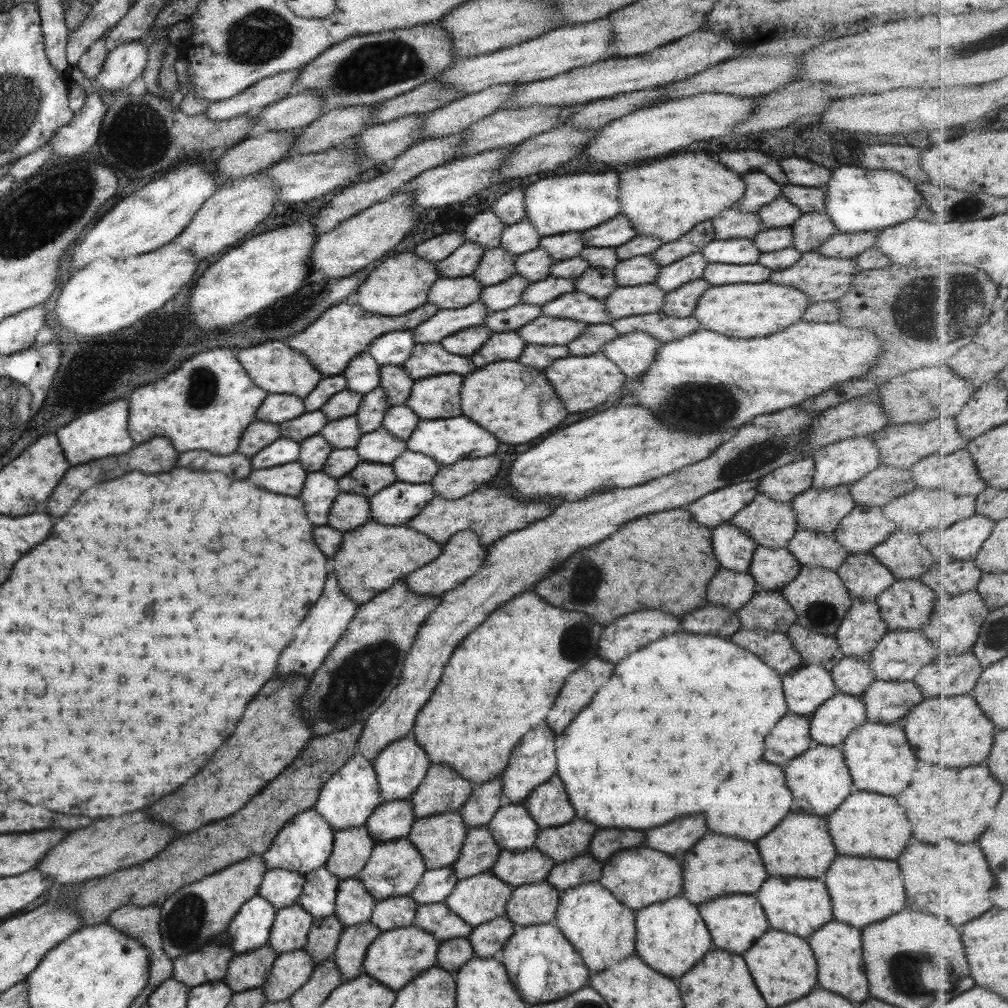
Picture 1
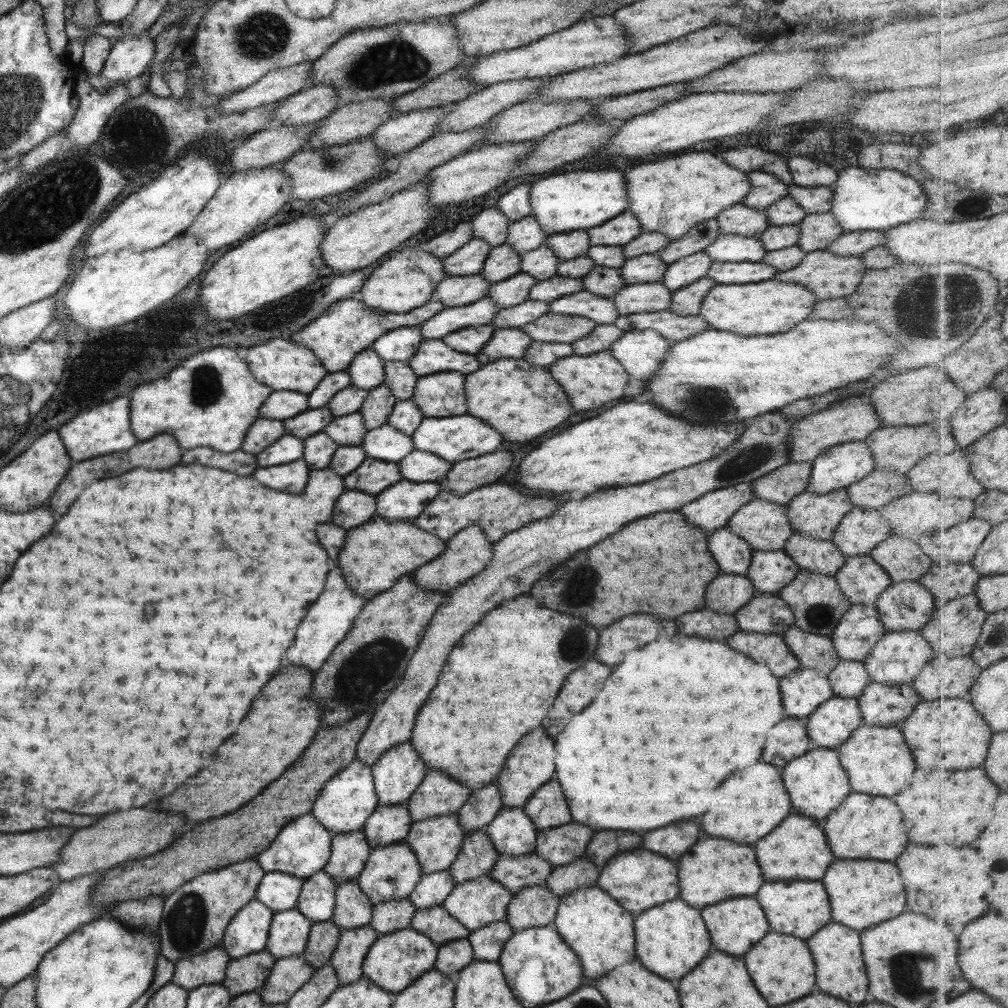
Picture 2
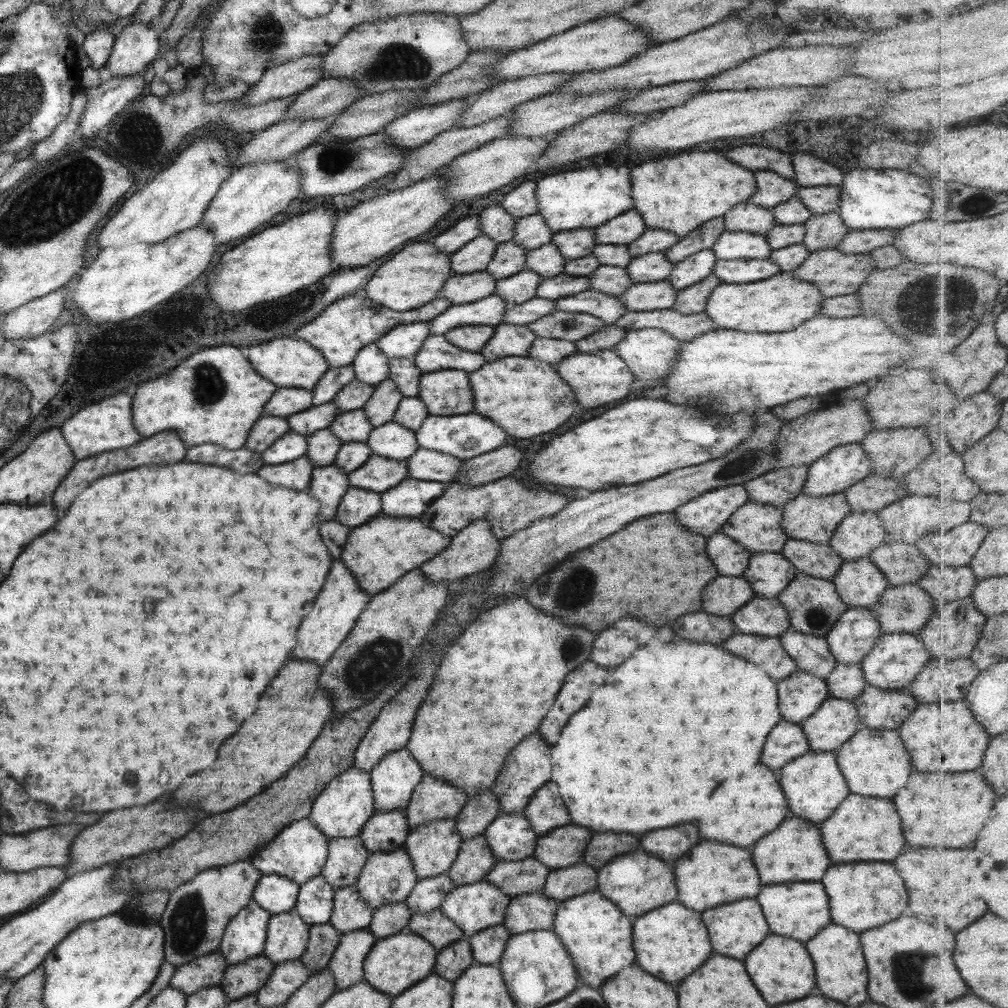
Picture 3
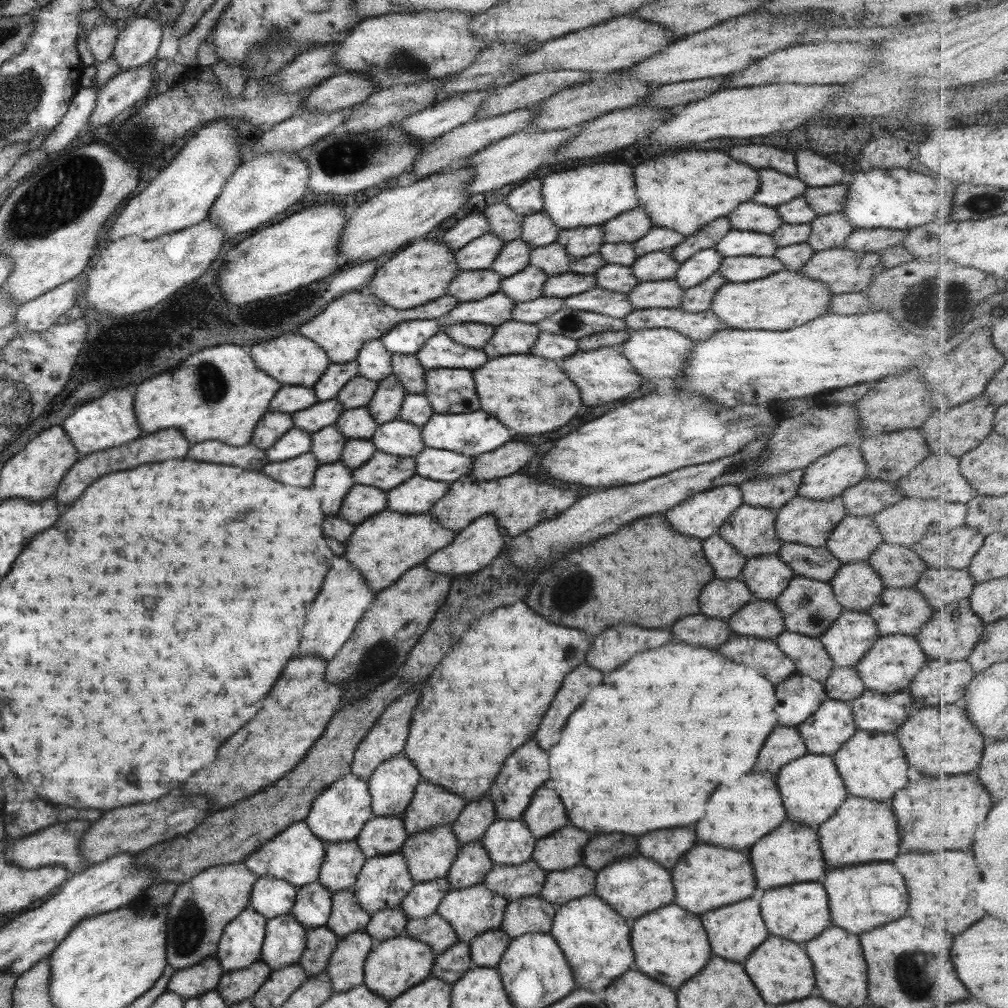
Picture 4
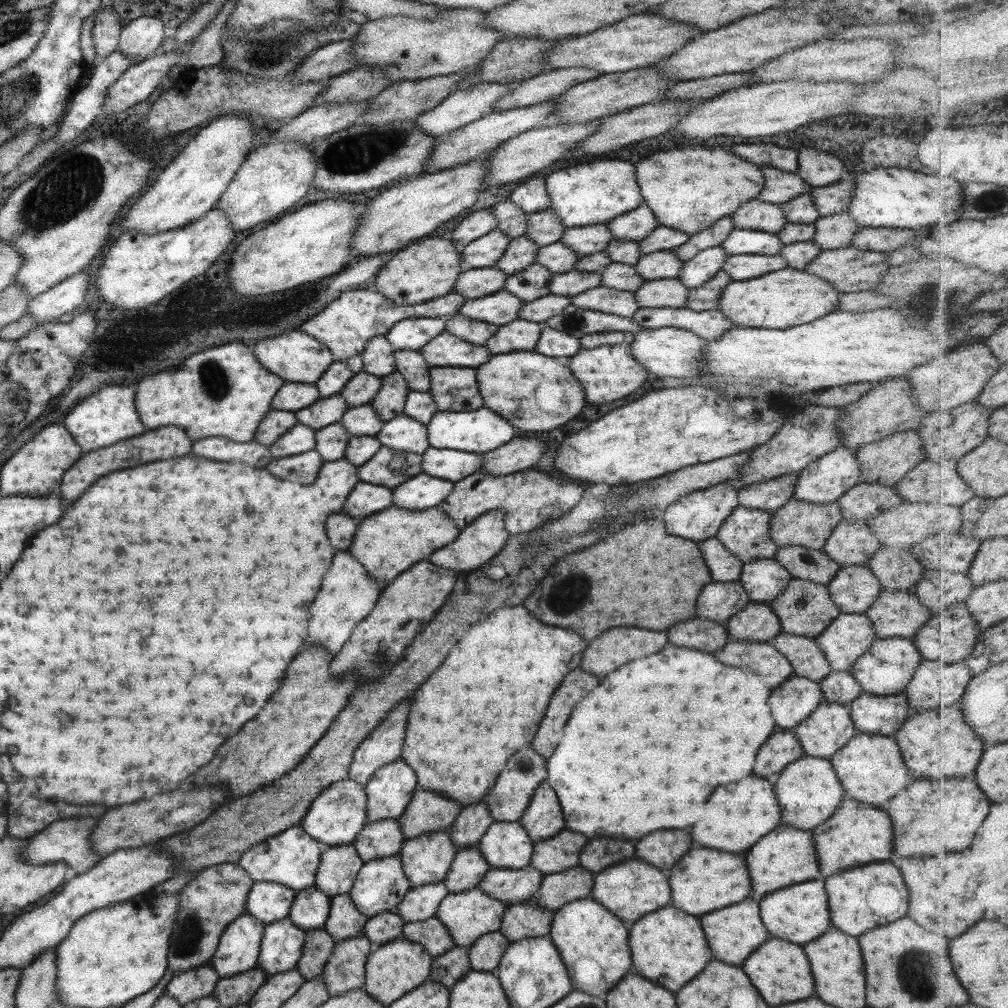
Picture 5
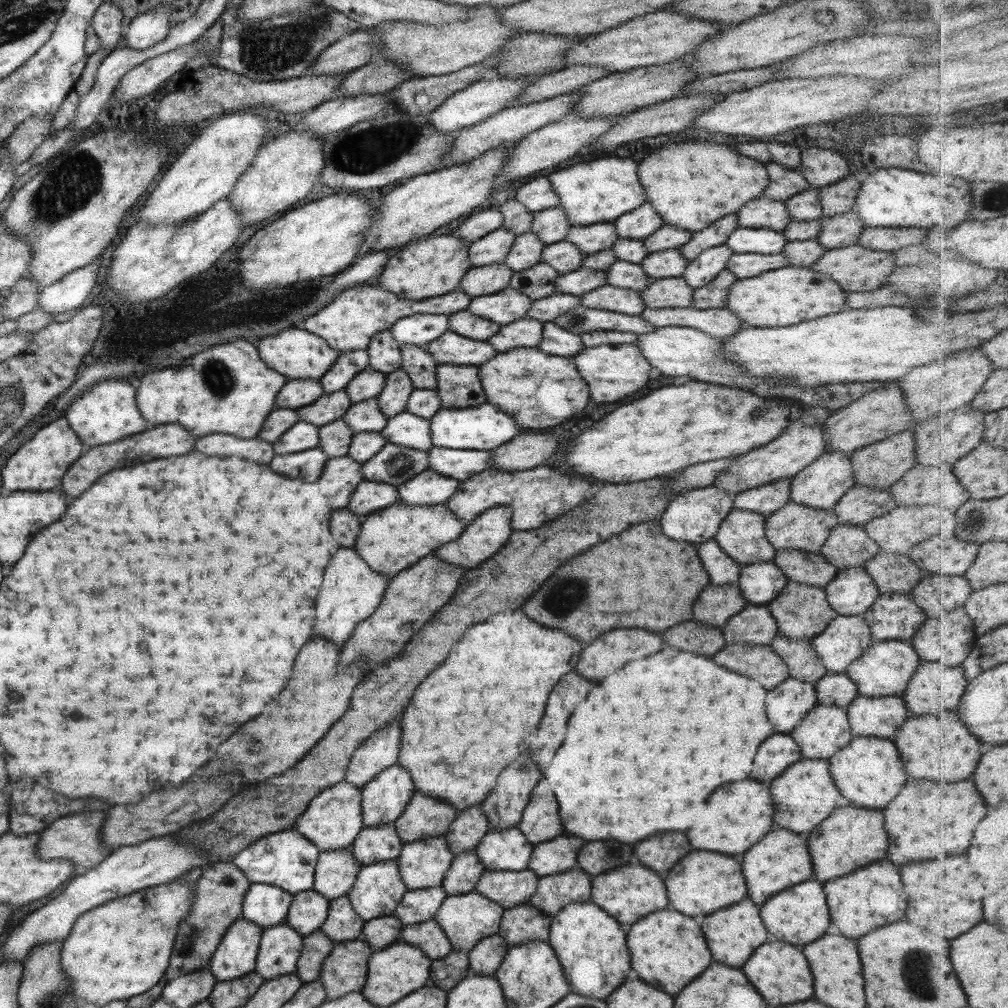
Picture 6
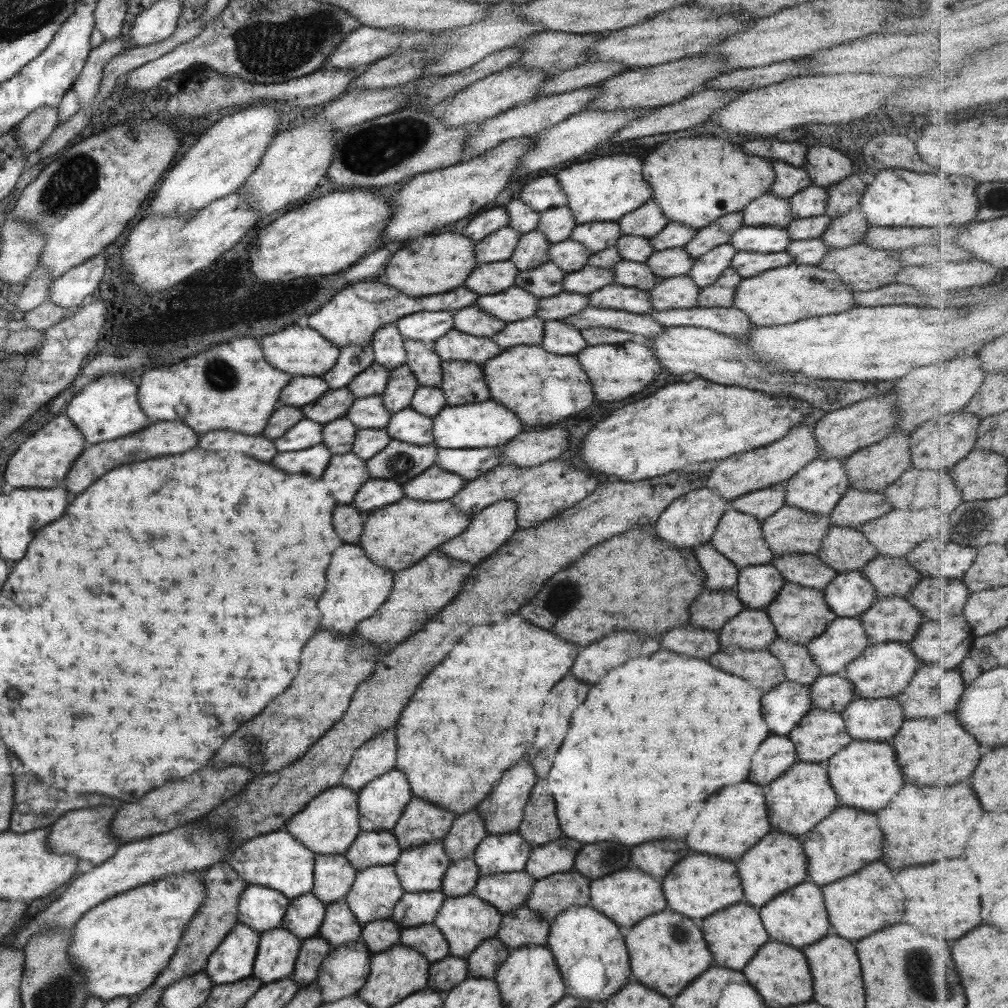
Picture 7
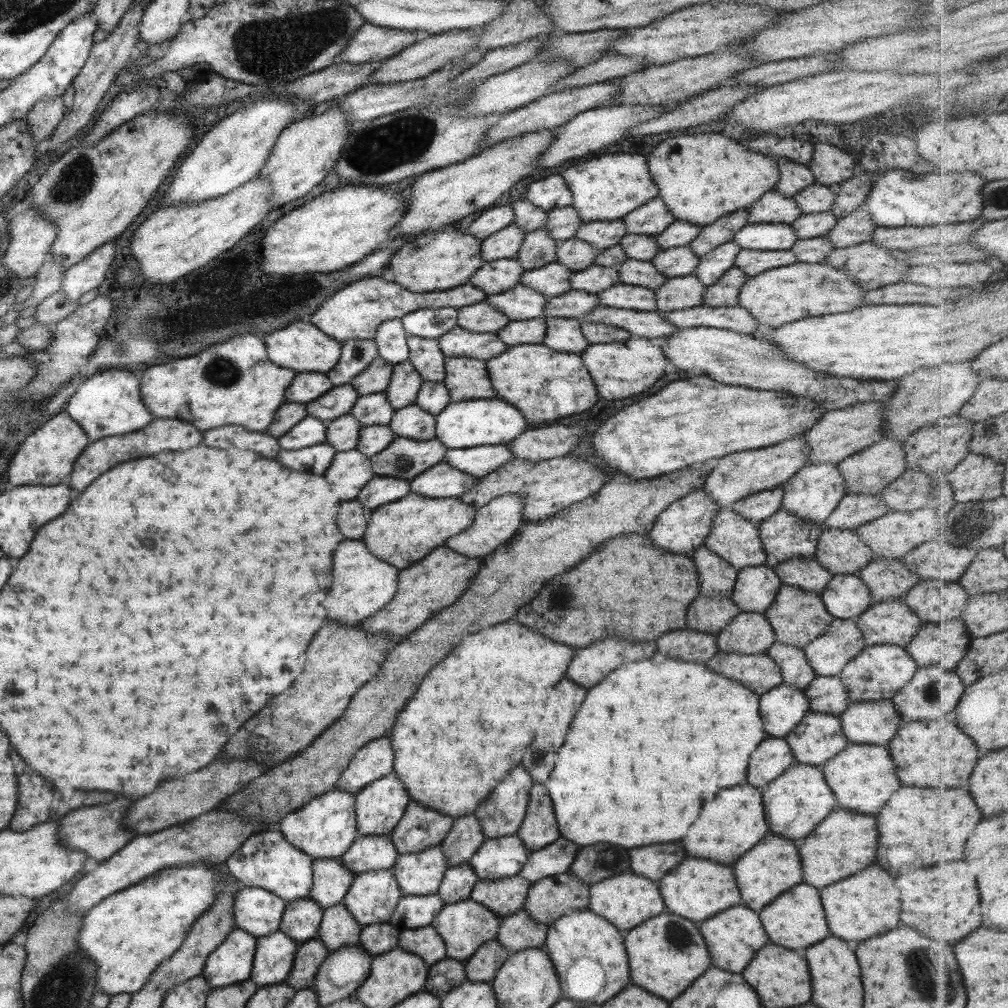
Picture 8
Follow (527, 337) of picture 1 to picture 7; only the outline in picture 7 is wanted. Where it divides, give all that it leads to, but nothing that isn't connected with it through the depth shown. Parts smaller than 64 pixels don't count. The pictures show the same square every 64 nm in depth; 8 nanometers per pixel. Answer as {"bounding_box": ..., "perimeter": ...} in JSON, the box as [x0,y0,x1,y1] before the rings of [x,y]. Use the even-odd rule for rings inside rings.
{"bounding_box":[564,306,666,339],"perimeter":[[[589,306],[582,308],[573,316],[568,316],[564,321],[577,330],[595,326],[609,327],[613,330],[629,332],[629,334],[633,334],[639,339],[655,336],[666,328],[666,326],[653,320],[648,313],[638,315],[627,311]]]}

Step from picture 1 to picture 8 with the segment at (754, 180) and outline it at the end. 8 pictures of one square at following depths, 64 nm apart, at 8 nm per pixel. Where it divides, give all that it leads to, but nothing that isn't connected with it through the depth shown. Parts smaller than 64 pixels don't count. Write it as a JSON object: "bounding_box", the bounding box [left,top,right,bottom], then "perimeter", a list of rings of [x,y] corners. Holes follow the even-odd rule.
{"bounding_box":[774,158,814,198],"perimeter":[[[779,158],[777,168],[781,172],[781,178],[774,190],[787,198],[793,198],[800,190],[814,183],[814,176],[805,165],[795,164],[787,158]]]}

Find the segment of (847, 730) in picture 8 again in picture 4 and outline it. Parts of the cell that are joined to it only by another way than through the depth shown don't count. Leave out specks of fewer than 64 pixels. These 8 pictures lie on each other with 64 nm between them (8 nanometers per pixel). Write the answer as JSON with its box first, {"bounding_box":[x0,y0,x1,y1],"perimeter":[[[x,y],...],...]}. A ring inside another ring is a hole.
{"bounding_box":[848,689,915,733],"perimeter":[[[864,689],[848,703],[857,729],[881,733],[895,732],[915,711],[907,690],[883,694]]]}

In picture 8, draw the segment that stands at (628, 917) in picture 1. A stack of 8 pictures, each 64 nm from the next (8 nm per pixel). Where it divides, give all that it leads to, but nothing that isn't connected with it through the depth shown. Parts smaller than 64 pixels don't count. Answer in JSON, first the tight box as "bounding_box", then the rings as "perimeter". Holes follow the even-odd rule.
{"bounding_box":[544,909,630,1004],"perimeter":[[[588,909],[560,916],[547,926],[544,950],[560,984],[560,999],[603,1004],[630,984],[624,938],[612,924]]]}

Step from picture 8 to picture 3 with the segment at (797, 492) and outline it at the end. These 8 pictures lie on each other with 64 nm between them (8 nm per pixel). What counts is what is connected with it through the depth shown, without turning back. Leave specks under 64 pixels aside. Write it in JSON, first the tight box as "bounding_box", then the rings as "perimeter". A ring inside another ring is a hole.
{"bounding_box":[800,443,869,494],"perimeter":[[[858,443],[839,445],[808,465],[800,494],[837,494],[869,474],[869,459]]]}

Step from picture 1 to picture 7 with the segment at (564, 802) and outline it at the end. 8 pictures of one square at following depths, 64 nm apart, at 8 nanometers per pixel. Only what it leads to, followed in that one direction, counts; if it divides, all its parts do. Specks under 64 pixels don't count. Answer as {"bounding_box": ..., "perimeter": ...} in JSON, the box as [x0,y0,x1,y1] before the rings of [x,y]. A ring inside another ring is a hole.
{"bounding_box":[517,780,562,849],"perimeter":[[[536,780],[531,787],[522,822],[517,830],[531,849],[562,836],[551,798],[551,791],[545,780]]]}

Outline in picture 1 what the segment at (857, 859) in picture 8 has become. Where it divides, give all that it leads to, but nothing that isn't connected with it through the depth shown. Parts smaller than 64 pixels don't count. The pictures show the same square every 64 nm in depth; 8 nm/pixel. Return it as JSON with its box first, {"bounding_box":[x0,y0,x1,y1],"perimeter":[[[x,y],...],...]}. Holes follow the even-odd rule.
{"bounding_box":[827,792,911,860],"perimeter":[[[869,792],[847,796],[841,806],[827,816],[827,832],[839,856],[871,856],[883,860],[895,860],[911,836],[909,822],[895,800]]]}

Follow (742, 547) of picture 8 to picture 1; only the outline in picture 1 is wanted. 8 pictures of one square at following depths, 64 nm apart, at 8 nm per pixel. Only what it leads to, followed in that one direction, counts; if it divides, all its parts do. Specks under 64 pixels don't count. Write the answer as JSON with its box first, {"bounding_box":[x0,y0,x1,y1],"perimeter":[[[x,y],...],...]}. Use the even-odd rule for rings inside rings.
{"bounding_box":[729,493,798,548],"perimeter":[[[757,493],[729,523],[746,534],[756,546],[786,548],[798,526],[789,502],[783,504]]]}

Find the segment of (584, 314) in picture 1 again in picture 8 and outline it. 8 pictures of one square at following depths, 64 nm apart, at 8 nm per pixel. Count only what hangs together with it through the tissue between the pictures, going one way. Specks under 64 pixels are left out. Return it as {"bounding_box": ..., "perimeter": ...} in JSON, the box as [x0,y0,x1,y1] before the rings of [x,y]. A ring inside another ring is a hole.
{"bounding_box":[596,282,656,312],"perimeter":[[[621,282],[610,286],[596,294],[597,300],[600,302],[598,306],[611,307],[616,309],[632,310],[635,312],[655,311],[656,300],[655,293],[651,289],[625,285]]]}

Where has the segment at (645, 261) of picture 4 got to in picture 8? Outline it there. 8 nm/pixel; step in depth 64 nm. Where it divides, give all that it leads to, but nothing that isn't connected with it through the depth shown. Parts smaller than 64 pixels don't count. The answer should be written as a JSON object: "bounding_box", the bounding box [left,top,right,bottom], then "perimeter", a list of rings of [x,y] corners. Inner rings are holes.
{"bounding_box":[651,246,700,279],"perimeter":[[[678,246],[659,251],[651,260],[655,268],[668,279],[687,276],[694,272],[700,257],[689,246]]]}

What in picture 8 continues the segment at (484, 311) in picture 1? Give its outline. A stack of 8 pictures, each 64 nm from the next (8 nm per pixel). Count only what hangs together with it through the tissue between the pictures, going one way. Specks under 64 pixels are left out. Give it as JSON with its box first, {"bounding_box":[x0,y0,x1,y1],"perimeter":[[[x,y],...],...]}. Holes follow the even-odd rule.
{"bounding_box":[483,283,548,321],"perimeter":[[[517,283],[511,290],[486,295],[483,301],[487,301],[489,306],[494,306],[510,321],[522,321],[542,316],[547,299],[548,297],[540,295],[532,288]]]}

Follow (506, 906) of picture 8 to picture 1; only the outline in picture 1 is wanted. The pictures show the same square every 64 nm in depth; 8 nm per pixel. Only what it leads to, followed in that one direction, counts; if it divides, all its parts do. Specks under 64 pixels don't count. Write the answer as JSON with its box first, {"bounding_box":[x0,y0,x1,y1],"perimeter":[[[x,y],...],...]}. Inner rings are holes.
{"bounding_box":[489,848,554,889],"perimeter":[[[535,848],[525,852],[499,851],[489,873],[512,889],[523,884],[545,883],[554,862]]]}

